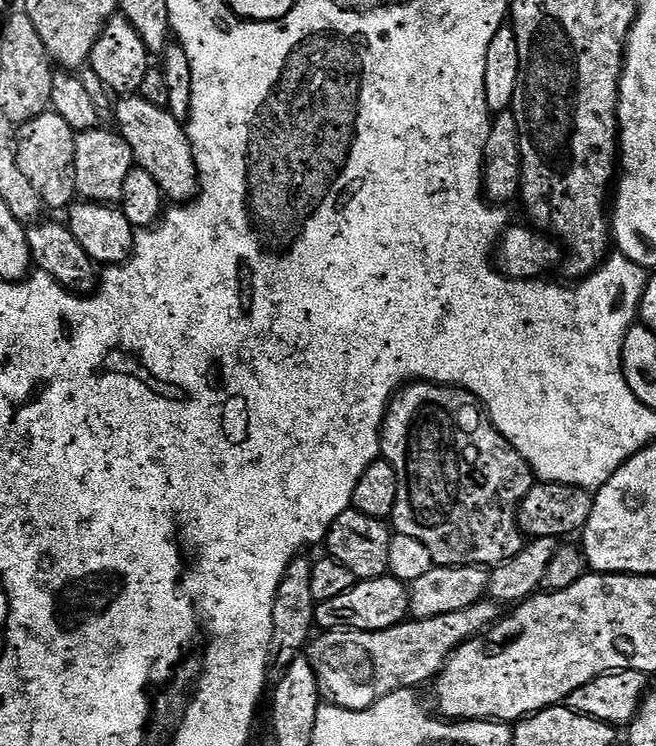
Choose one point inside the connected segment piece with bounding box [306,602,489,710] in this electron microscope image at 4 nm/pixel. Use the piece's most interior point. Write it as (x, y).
(355, 668)

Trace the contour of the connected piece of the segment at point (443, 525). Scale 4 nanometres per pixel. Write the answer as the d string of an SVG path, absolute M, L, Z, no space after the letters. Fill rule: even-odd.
M409 383L388 405L388 414L384 418L382 429L382 456L383 459L389 460L393 468L402 470L403 479L406 481L406 504L408 500L409 506L412 507L412 516L416 519L416 528L408 528L406 535L410 538L418 538L418 542L427 546L437 561L448 566L495 566L514 555L513 549L504 548L504 528L500 525L500 519L504 516L504 504L513 503L512 505L515 505L523 500L524 495L530 491L534 483L534 473L520 456L516 447L495 428L491 417L484 410L483 404L472 392L447 384Z

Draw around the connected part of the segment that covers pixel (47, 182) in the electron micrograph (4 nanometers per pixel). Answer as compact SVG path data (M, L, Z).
M53 110L38 118L19 125L14 143L17 164L30 180L40 196L45 209L67 209L77 199L76 175L74 174L74 146L78 132Z

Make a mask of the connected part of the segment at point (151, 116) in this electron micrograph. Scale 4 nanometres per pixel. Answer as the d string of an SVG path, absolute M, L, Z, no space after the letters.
M128 94L117 99L114 109L115 127L130 146L133 161L152 175L169 201L191 201L201 187L202 174L196 168L189 129L167 107L154 105L139 94Z

